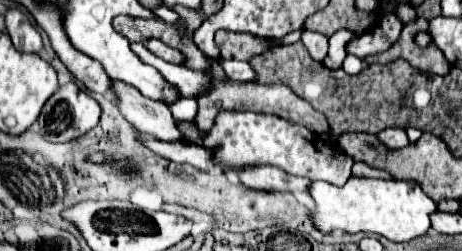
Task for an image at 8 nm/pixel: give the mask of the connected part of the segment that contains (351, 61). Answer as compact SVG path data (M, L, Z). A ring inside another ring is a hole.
M348 54L346 60L344 60L344 64L342 64L342 68L344 68L344 72L348 72L348 74L358 74L358 72L364 68L364 64L362 64L360 58Z

